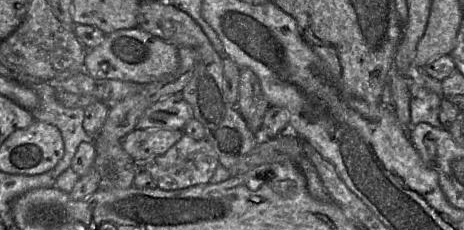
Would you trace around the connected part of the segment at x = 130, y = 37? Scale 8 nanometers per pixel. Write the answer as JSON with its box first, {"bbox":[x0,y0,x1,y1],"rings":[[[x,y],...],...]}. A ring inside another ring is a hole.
{"bbox":[84,27,179,84],"rings":[[[139,27],[121,29],[106,35],[97,47],[87,50],[84,71],[95,79],[114,79],[147,84],[174,72],[179,66],[178,47]]]}

